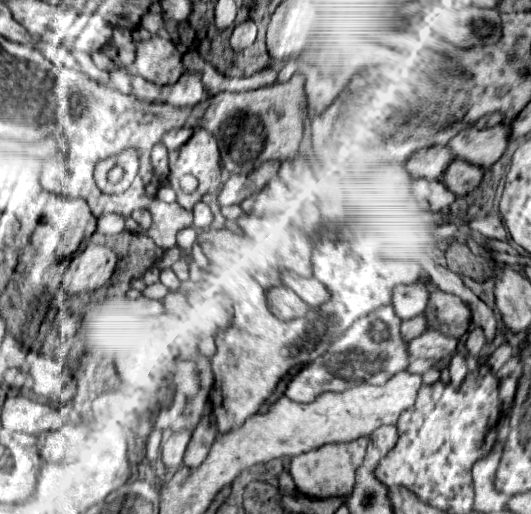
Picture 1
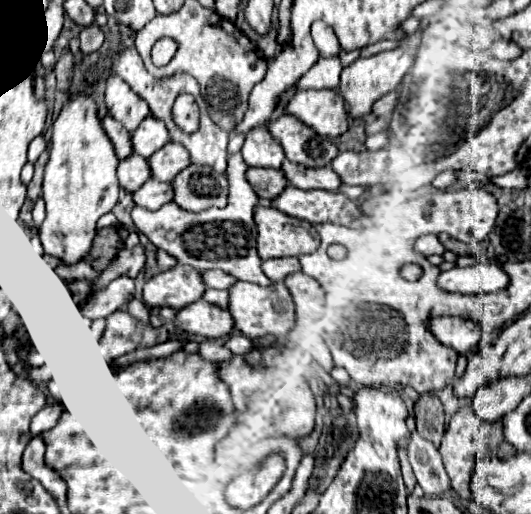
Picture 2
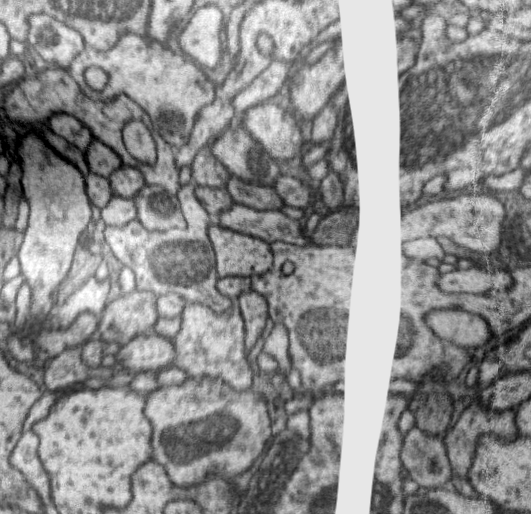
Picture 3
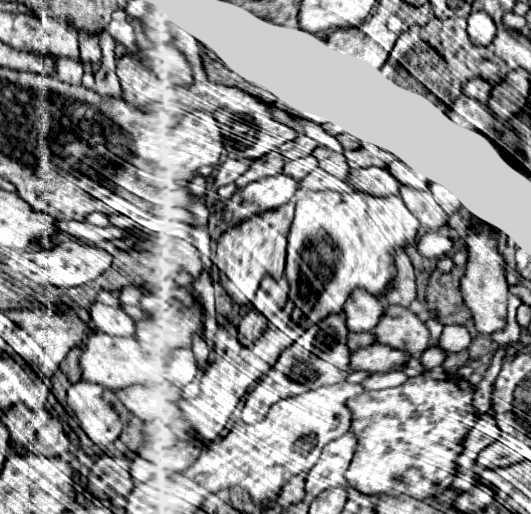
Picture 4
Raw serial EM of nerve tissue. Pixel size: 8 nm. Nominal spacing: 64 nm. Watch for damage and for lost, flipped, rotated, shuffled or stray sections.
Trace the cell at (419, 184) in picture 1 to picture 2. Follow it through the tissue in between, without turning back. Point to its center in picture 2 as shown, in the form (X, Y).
(152, 195)

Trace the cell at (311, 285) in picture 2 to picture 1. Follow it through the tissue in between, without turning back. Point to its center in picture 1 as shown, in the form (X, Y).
(286, 303)

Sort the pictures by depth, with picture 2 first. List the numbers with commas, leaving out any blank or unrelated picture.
2, 3, 4, 1

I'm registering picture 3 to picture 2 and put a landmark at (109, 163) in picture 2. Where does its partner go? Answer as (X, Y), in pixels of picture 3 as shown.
(80, 180)

